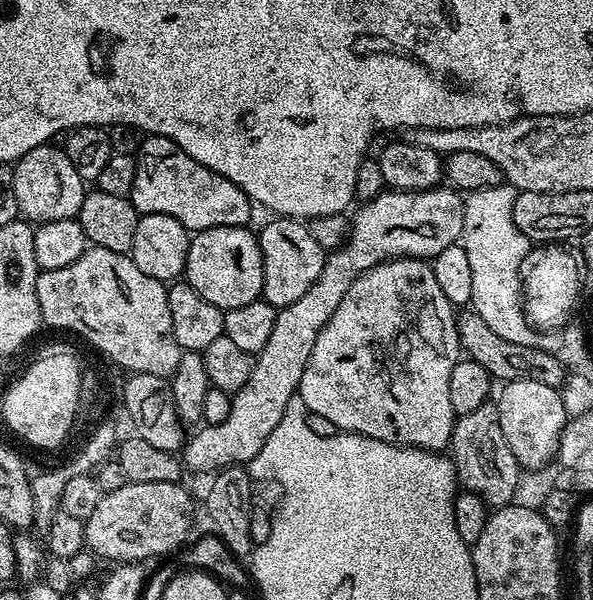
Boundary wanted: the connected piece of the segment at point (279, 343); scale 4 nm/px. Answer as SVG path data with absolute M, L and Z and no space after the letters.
M453 187L442 188L416 191L387 188L380 195L376 195L376 199L361 202L357 206L358 214L353 214L350 222L348 243L333 250L327 256L324 267L320 271L320 279L316 279L316 283L312 283L312 287L308 287L308 291L304 291L304 295L296 299L296 303L285 305L283 309L278 310L276 324L272 326L272 335L268 343L264 343L264 347L255 356L252 376L248 378L248 383L244 383L244 387L240 387L238 393L231 396L228 419L224 419L224 423L215 425L203 424L197 430L199 433L191 441L189 438L185 442L180 460L189 472L191 469L194 473L210 475L227 467L245 466L260 451L260 447L264 447L268 435L276 431L276 423L284 419L284 411L288 403L297 394L298 384L304 375L304 367L308 367L308 355L312 355L312 347L316 347L316 339L320 336L320 331L324 331L324 323L328 323L332 311L336 311L340 299L344 299L348 287L358 276L376 267L381 261L433 259L436 255L440 255L440 251L444 251L444 247L459 244L464 227L464 197Z

